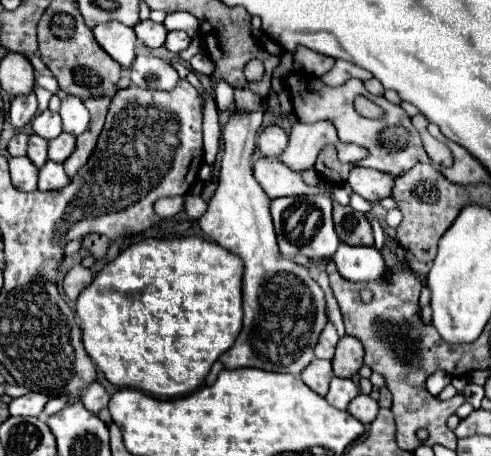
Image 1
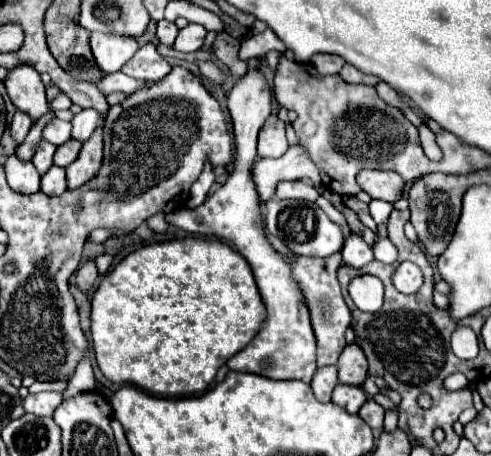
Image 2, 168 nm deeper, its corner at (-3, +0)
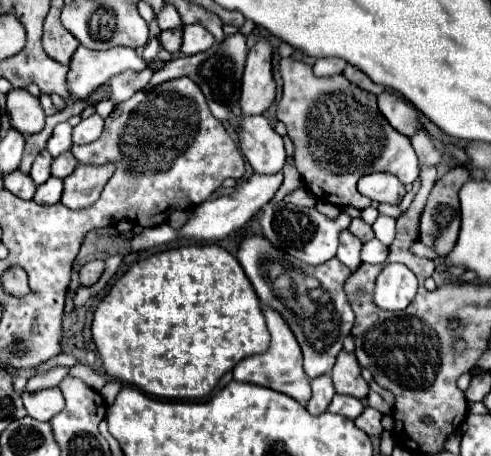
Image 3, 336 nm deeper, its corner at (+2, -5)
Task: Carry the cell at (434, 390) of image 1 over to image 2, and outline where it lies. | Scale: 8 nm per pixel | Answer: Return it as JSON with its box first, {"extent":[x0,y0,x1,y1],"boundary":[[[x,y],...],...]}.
{"extent":[444,373,468,391],"boundary":[[[452,373],[444,379],[444,387],[448,391],[458,391],[458,389],[464,389],[466,385],[468,385],[468,379],[462,373]]]}

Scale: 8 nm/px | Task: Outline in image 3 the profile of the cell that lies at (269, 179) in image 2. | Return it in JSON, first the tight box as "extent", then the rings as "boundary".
{"extent":[179,174,283,242],"boundary":[[[253,174],[249,180],[243,180],[241,184],[235,186],[235,190],[227,196],[219,196],[215,200],[207,200],[199,206],[195,206],[187,218],[187,222],[179,228],[179,238],[183,240],[199,240],[199,242],[217,242],[237,228],[241,228],[249,218],[261,210],[263,204],[267,204],[279,186],[283,184],[283,174],[273,174],[273,176],[257,176]]]}

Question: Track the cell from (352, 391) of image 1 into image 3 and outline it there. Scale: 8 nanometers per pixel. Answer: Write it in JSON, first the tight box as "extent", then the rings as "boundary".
{"extent":[329,394,363,420],"boundary":[[[335,394],[331,404],[329,404],[329,412],[333,414],[341,414],[349,420],[355,420],[361,412],[363,412],[363,402],[353,398],[353,396],[341,396],[341,394]]]}

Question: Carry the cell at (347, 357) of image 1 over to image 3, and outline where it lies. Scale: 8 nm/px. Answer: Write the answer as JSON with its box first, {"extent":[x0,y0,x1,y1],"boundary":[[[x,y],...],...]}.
{"extent":[331,350,369,400],"boundary":[[[345,350],[339,352],[331,378],[333,378],[337,394],[349,394],[353,398],[363,400],[369,392],[369,386],[361,376],[361,366],[359,366],[355,354],[351,354],[351,352],[345,352]]]}

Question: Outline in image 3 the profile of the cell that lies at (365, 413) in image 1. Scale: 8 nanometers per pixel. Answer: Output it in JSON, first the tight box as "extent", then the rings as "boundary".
{"extent":[355,408,383,436],"boundary":[[[365,408],[363,414],[355,420],[355,424],[357,424],[357,428],[361,428],[369,436],[379,436],[383,432],[381,412],[377,412],[375,408]]]}

